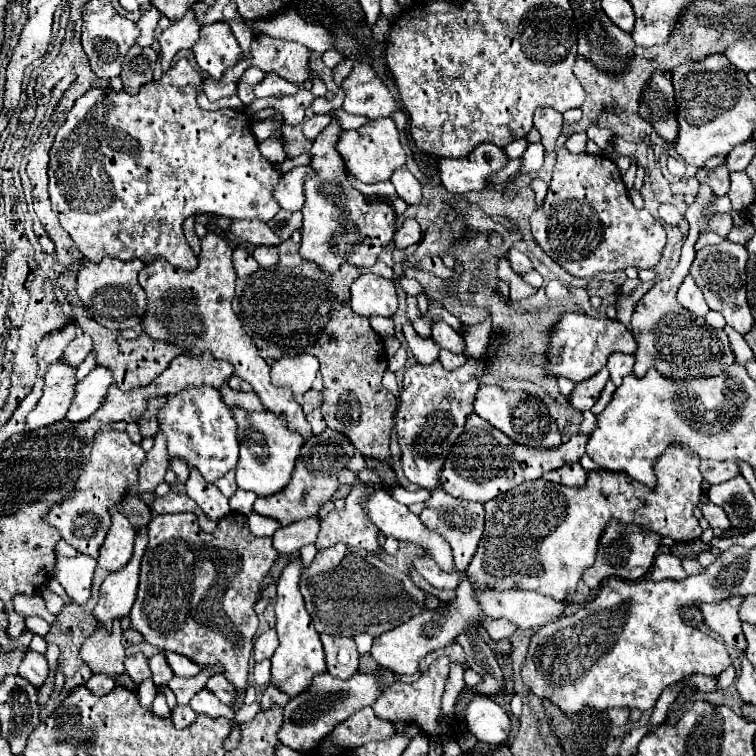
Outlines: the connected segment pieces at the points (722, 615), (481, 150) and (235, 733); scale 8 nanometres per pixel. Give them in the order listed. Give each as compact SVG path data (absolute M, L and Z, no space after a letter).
M732 596L732 598L726 598L726 600L720 600L720 602L714 602L714 604L698 604L702 616L704 616L704 622L720 634L722 642L726 646L732 646L736 650L744 650L746 648L746 640L744 640L744 634L742 634L742 624L740 624L740 618L738 618L738 608L742 604L742 596Z
M480 144L466 158L440 158L438 172L442 184L452 194L466 194L488 186L488 176L498 172L508 158L496 144Z
M230 720L230 724L232 724L232 730L230 730L228 738L224 740L224 748L226 748L226 750L234 750L234 748L240 744L240 740L242 740L242 732L240 732L238 724L236 724L234 720Z

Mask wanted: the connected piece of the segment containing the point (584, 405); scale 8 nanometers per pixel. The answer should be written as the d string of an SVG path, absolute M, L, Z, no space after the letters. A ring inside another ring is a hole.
M602 368L596 376L592 376L592 380L584 382L584 384L576 384L574 392L572 392L572 398L570 398L570 404L578 410L590 410L596 400L600 398L600 392L604 390L606 382L609 380L609 371L606 368Z

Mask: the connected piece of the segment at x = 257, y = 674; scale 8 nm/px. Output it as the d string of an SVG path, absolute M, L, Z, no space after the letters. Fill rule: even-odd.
M264 660L260 664L254 664L254 682L260 688L268 686L268 676L270 676L270 660Z

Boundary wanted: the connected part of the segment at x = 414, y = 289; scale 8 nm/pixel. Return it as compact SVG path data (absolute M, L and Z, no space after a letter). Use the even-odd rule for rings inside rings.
M403 276L400 279L400 285L405 293L409 296L417 297L420 296L420 294L426 294L426 290L422 288L422 284L415 279L410 279L406 276Z

